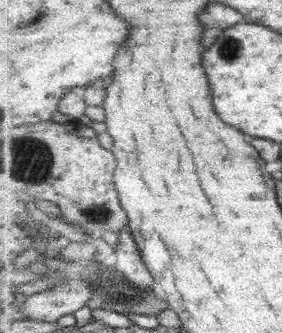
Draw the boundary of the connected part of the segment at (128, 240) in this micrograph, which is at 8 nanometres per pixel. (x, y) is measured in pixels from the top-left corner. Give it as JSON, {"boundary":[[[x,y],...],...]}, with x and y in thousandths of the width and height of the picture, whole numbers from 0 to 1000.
{"boundary":[[[457,676],[436,682],[436,694],[415,709],[418,730],[404,745],[415,769],[408,805],[447,832],[450,847],[465,847],[482,865],[539,871],[543,850],[553,844],[514,796]]]}

